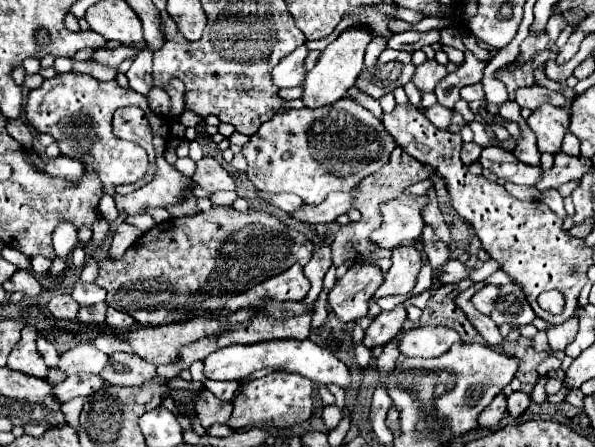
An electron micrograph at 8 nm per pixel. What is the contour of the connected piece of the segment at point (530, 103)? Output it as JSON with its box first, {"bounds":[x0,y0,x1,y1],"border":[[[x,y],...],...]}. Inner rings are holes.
{"bounds":[515,87,565,109],"border":[[[523,87],[523,89],[517,89],[515,91],[515,103],[519,107],[527,107],[527,109],[535,109],[537,105],[543,105],[543,103],[551,103],[551,105],[565,105],[565,97],[561,93],[555,93],[555,91],[549,91],[549,89],[543,89],[543,87]]]}

